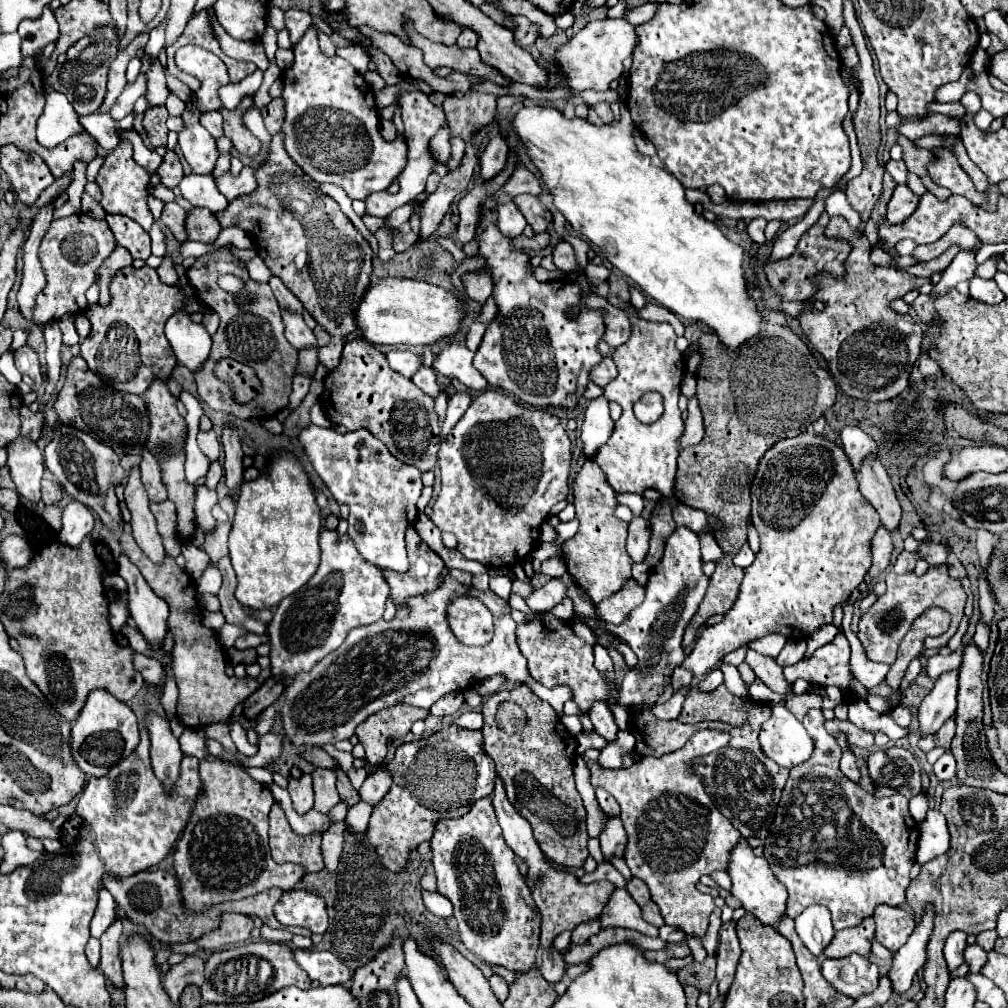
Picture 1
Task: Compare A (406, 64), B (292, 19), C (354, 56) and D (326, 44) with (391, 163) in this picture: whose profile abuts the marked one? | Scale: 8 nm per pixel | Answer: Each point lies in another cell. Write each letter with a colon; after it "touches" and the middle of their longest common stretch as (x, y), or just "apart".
A: apart
B: touches (302, 35)
C: touches (350, 63)
D: touches (320, 48)

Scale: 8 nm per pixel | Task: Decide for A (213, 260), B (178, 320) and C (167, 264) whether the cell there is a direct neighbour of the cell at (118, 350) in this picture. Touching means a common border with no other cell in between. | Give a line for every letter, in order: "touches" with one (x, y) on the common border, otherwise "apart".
A: touches (202, 301)
B: touches (165, 334)
C: touches (162, 281)

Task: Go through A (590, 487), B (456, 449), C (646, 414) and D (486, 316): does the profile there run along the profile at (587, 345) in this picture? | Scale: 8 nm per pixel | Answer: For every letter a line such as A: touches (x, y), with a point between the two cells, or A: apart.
A: apart
B: touches (516, 397)
C: apart
D: touches (497, 307)

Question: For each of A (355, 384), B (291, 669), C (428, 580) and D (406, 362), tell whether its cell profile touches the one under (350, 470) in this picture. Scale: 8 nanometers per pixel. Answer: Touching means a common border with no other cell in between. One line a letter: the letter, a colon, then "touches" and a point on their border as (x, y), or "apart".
A: touches (387, 448)
B: touches (360, 553)
C: touches (406, 555)
D: apart

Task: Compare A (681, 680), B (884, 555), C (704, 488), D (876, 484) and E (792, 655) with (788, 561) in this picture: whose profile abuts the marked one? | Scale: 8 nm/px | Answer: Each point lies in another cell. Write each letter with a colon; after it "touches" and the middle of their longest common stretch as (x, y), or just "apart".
A: touches (690, 670)
B: touches (870, 548)
C: touches (758, 465)
D: touches (867, 501)
E: touches (797, 640)

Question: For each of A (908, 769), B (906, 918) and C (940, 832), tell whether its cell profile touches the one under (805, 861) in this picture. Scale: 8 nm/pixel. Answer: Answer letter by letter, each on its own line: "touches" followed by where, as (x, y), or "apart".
A: touches (891, 795)
B: touches (886, 904)
C: touches (917, 841)

